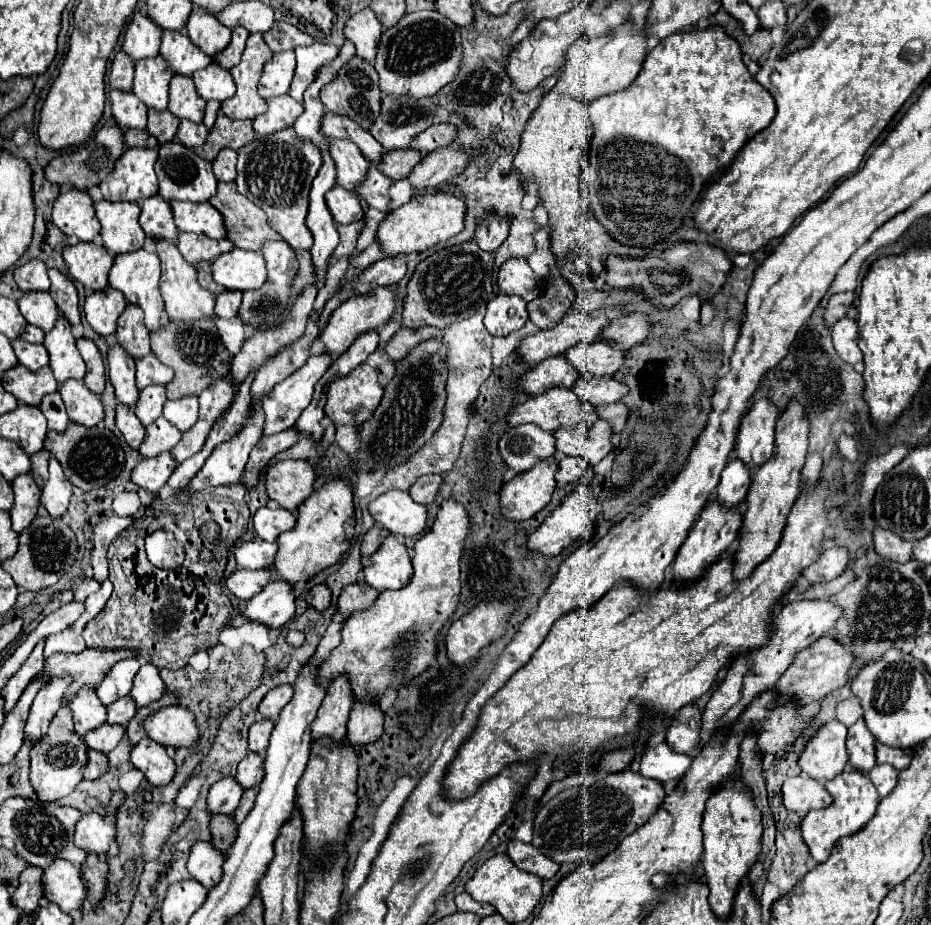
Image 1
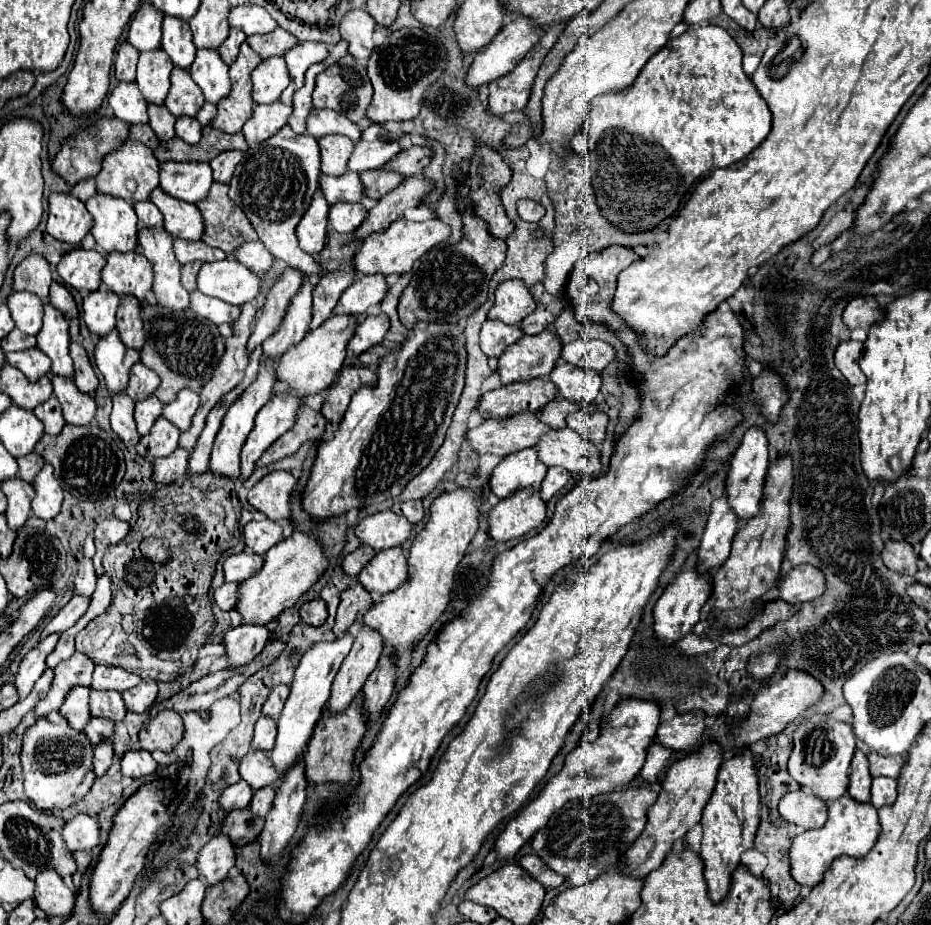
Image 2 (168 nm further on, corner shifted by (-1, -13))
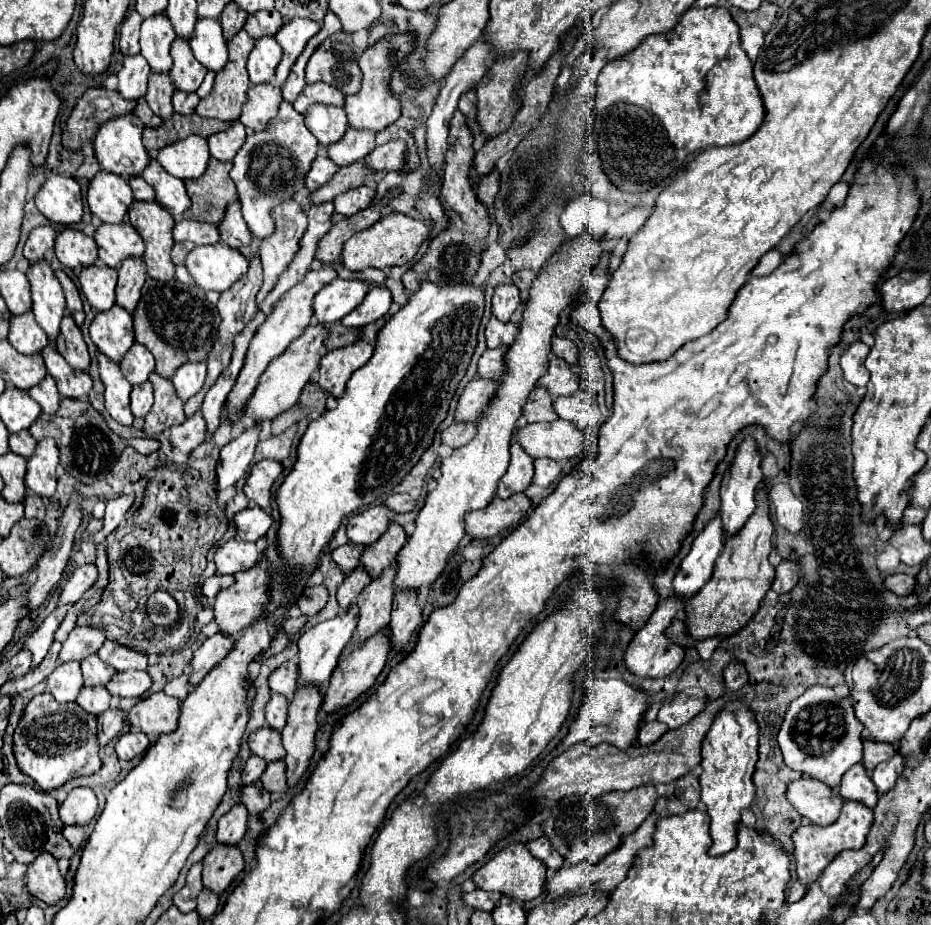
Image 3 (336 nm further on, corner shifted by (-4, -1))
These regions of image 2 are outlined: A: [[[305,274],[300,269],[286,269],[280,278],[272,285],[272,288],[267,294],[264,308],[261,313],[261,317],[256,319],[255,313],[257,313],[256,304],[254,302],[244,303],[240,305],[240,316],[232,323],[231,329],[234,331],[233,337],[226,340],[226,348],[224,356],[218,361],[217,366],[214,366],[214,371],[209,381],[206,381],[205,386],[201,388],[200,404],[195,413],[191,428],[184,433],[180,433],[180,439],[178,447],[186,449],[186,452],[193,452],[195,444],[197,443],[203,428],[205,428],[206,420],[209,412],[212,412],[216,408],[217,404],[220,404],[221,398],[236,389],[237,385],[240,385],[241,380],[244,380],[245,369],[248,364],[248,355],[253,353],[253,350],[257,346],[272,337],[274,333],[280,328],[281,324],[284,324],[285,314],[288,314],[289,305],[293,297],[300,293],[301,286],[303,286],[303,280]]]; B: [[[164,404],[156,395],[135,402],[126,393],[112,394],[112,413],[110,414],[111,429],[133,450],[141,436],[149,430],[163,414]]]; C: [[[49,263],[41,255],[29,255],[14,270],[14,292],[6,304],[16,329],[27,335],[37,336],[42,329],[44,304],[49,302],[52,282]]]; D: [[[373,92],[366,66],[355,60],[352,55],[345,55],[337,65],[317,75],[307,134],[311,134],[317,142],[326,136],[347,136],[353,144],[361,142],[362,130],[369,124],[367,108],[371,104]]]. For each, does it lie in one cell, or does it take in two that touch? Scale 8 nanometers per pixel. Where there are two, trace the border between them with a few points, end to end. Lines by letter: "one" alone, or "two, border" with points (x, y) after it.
A: two, border (256, 319), (245, 345), (245, 351), (248, 354)
B: two, border (136, 402), (133, 407), (133, 419), (136, 431), (140, 436)
C: two, border (14, 292), (33, 292), (44, 303)
D: two, border (313, 108), (328, 108), (340, 112), (362, 129)

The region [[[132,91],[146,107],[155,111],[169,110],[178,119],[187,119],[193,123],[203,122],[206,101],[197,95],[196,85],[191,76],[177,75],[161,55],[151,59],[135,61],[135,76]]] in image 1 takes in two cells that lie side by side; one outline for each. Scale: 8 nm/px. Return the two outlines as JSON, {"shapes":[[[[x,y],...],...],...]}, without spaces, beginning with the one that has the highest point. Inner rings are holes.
{"shapes":[[[[161,55],[135,61],[132,91],[149,109],[165,111],[169,102],[169,84],[173,77],[172,68],[169,68]]],[[[177,75],[169,84],[169,102],[167,109],[178,119],[187,119],[193,123],[203,122],[206,101],[197,95],[196,85],[191,76]]]]}

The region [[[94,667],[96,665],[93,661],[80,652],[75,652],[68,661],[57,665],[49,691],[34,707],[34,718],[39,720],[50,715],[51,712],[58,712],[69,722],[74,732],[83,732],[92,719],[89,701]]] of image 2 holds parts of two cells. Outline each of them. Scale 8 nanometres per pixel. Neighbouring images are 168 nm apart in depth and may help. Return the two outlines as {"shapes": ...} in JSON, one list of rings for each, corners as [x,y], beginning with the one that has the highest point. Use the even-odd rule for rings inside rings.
{"shapes":[[[[75,652],[68,661],[57,665],[49,691],[34,707],[34,718],[39,720],[51,712],[60,711],[72,689],[78,686],[90,688],[94,667],[93,661],[80,652]]],[[[78,686],[68,693],[58,711],[69,722],[74,732],[83,732],[92,719],[90,713],[90,688]]]]}

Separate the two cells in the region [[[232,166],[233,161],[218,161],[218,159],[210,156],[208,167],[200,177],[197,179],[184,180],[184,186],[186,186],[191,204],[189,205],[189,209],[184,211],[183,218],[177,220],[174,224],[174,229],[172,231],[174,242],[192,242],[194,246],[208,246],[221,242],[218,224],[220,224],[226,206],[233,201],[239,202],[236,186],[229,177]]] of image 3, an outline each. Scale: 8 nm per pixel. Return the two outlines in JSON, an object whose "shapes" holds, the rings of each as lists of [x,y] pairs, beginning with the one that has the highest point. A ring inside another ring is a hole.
{"shapes":[[[[210,156],[208,167],[200,177],[184,180],[184,186],[186,186],[191,204],[189,205],[189,209],[184,211],[183,218],[220,224],[226,206],[233,201],[239,202],[236,186],[229,177],[232,166],[233,161],[218,161],[218,159]]],[[[181,218],[174,224],[174,242],[192,242],[194,246],[208,246],[221,242],[218,224]]]]}

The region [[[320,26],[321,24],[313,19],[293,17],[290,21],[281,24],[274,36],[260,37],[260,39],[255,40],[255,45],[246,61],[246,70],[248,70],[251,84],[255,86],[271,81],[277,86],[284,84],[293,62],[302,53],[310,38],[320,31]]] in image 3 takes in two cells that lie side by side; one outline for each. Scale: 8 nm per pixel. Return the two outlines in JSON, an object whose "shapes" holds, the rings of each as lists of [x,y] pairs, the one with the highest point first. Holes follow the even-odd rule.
{"shapes":[[[[293,17],[290,21],[281,24],[280,29],[277,29],[273,36],[282,52],[272,80],[273,84],[277,86],[284,84],[293,62],[302,53],[310,38],[320,31],[320,26],[319,22],[302,17]]],[[[273,36],[260,37],[247,57],[246,70],[248,70],[251,84],[269,83],[273,80],[276,66],[280,63],[281,48]]]]}

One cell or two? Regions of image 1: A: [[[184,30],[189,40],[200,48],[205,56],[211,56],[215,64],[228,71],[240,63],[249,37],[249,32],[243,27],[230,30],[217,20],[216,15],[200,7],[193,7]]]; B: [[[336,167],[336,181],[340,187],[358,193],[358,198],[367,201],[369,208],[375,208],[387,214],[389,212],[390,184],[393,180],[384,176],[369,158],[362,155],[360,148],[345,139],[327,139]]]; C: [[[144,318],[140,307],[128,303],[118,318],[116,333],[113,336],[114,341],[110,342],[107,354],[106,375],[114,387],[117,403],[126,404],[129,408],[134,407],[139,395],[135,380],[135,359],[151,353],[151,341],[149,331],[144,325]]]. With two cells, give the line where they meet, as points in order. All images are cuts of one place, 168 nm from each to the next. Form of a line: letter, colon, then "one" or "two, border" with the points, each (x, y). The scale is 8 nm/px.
A: two, border (230, 30), (229, 42), (212, 57)
B: two, border (365, 158), (367, 162), (366, 176), (358, 185), (358, 192)
C: two, border (113, 341), (124, 350), (134, 359)

